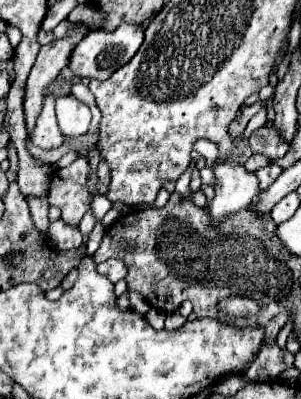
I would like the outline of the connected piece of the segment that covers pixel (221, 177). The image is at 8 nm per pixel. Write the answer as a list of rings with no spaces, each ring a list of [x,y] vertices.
[[[226,159],[212,167],[214,171],[214,189],[216,197],[210,201],[210,213],[212,217],[226,217],[230,213],[240,211],[242,207],[248,207],[252,199],[260,193],[258,177],[252,171],[246,171],[246,167],[236,159]]]

